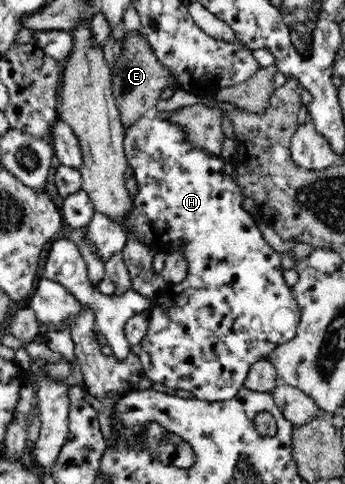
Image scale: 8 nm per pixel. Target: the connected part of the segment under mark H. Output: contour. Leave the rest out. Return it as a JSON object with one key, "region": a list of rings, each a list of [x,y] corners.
{"region":[[[153,114],[143,115],[142,118],[136,119],[134,123],[130,123],[127,127],[123,128],[122,148],[129,168],[132,167],[132,175],[138,181],[138,194],[135,194],[131,199],[132,207],[130,207],[130,212],[124,216],[122,222],[111,218],[111,216],[95,213],[88,228],[86,228],[86,241],[94,247],[94,251],[101,256],[104,262],[116,252],[122,252],[124,246],[129,244],[131,237],[136,239],[140,245],[148,246],[155,253],[168,251],[174,242],[181,242],[181,246],[176,250],[176,253],[180,253],[187,266],[187,278],[180,282],[180,284],[170,284],[164,292],[159,293],[154,298],[152,307],[148,310],[148,330],[140,344],[141,348],[138,350],[143,372],[154,383],[160,382],[160,384],[170,388],[189,390],[196,398],[208,400],[234,398],[238,394],[238,390],[245,386],[250,366],[256,360],[268,358],[275,349],[296,337],[297,326],[301,321],[301,310],[299,309],[296,295],[293,293],[293,288],[286,283],[285,270],[280,261],[281,254],[273,250],[268,245],[268,242],[264,240],[258,229],[256,218],[244,211],[245,194],[235,180],[235,167],[222,155],[210,156],[208,153],[204,153],[202,149],[194,148],[194,145],[186,140],[186,136],[183,136],[181,128],[178,128],[178,125],[174,125],[174,122],[162,120]]]}

